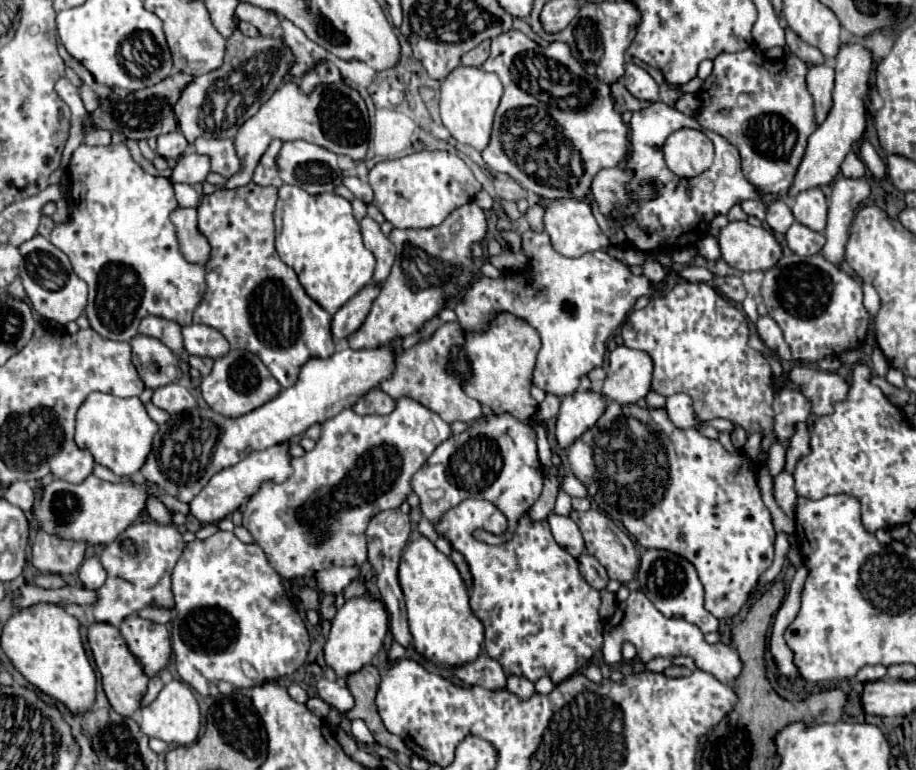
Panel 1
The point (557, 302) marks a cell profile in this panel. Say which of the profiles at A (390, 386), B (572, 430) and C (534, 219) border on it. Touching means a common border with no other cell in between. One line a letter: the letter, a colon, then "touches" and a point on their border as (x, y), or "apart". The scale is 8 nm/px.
A: touches (460, 325)
B: touches (571, 393)
C: touches (536, 231)

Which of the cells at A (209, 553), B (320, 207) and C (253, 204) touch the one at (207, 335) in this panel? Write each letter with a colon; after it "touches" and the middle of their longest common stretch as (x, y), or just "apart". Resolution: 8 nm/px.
A: apart
B: apart
C: touches (214, 329)

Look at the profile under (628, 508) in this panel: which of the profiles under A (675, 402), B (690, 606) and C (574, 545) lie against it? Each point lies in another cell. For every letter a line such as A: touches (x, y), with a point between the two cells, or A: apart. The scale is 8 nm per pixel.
A: touches (675, 424)
B: touches (696, 575)
C: apart

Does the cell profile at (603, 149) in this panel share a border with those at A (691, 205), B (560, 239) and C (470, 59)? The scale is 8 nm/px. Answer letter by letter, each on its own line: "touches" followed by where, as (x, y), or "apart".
A: touches (628, 143)
B: touches (566, 197)
C: touches (487, 58)

